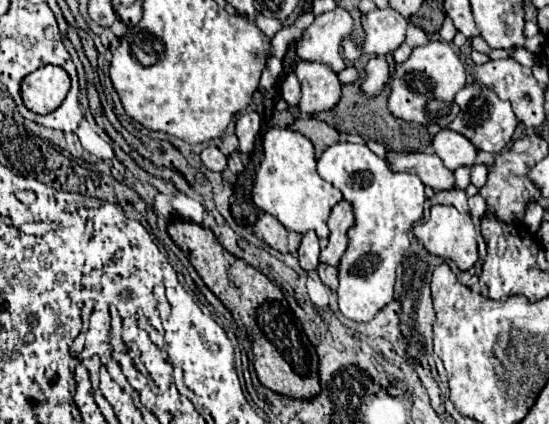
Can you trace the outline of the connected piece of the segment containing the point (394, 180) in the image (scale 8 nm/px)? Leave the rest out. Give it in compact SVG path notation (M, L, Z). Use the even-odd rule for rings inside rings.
M337 142L317 160L323 180L341 190L353 204L357 224L349 230L349 246L339 266L339 310L351 320L371 320L393 300L395 268L409 248L409 228L423 216L423 182L415 174L397 174L365 144Z

